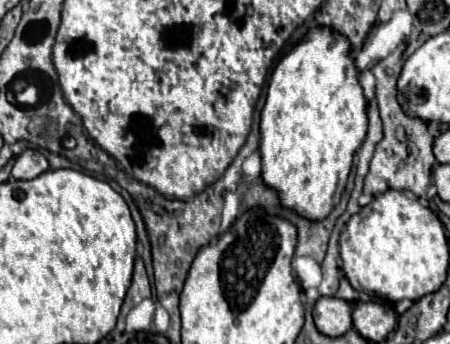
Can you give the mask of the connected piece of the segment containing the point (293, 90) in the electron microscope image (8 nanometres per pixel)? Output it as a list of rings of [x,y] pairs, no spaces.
[[[316,27],[286,57],[280,59],[270,77],[266,105],[260,117],[260,179],[266,187],[278,193],[282,207],[312,223],[318,223],[326,219],[328,213],[340,203],[340,195],[352,169],[354,153],[362,145],[366,131],[366,97],[360,87],[354,61],[350,59],[350,43],[330,27]]]

